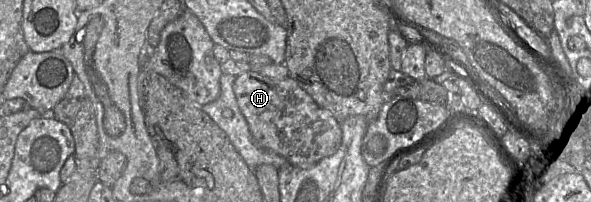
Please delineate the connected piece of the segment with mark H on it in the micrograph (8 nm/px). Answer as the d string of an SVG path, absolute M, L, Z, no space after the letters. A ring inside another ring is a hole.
M249 70L235 77L233 91L256 144L284 157L292 166L310 168L340 147L341 123L318 106L294 79L272 79Z

